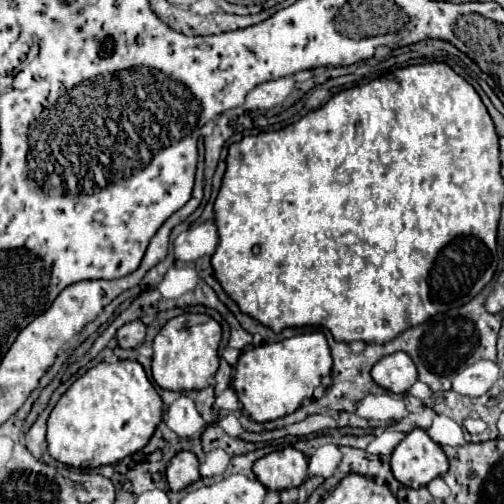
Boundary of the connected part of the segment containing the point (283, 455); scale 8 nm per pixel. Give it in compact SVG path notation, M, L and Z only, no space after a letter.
M285 447L257 459L253 473L271 491L299 487L307 479L307 457L295 447Z

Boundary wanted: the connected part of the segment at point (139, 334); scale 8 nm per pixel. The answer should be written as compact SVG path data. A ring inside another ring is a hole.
M129 321L117 331L117 341L119 347L129 349L129 347L139 347L145 339L145 325L141 321Z

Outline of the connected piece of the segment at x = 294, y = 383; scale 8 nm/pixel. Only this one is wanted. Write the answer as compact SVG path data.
M323 331L293 335L285 341L265 343L259 347L245 347L239 355L233 375L233 389L243 405L243 411L257 423L273 421L293 413L305 399L309 399L321 379L331 373L331 349Z

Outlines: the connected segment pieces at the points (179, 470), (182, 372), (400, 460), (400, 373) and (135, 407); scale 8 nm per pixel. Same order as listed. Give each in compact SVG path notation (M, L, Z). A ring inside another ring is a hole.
M179 451L167 467L167 483L171 491L181 491L197 479L201 479L201 475L199 475L199 461L195 453Z
M183 313L169 319L153 339L153 379L161 389L205 389L219 367L221 325L207 313Z
M413 429L407 433L391 455L391 471L395 479L413 489L445 475L447 469L447 455L423 429Z
M397 351L397 353L385 355L383 359L379 359L373 365L371 375L375 383L381 385L383 389L403 395L417 381L417 367L407 353Z
M139 361L99 363L81 375L53 407L47 421L47 451L57 461L77 469L113 465L147 445L161 415L163 401Z

